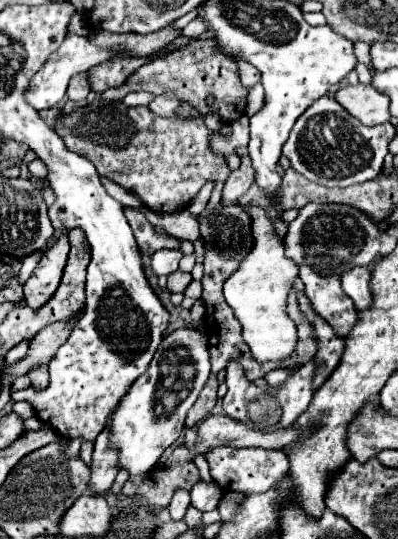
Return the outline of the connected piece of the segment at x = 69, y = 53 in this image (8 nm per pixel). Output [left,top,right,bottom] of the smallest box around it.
[26,33,114,111]

